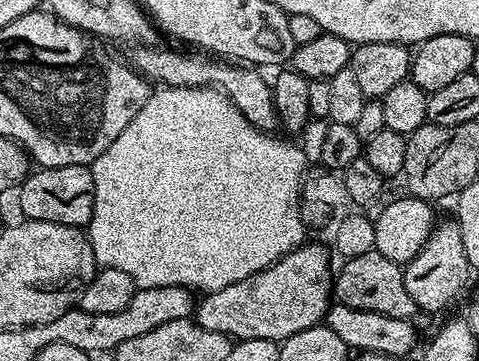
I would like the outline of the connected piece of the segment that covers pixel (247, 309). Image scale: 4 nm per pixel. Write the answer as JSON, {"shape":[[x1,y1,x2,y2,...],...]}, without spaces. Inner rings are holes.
{"shape":[[313,240,288,252,268,268,248,276,248,280,236,280,228,288,211,290,206,298,197,303,196,320,212,332,230,335,231,339,247,342,248,340,272,340,281,344,286,338,298,332,319,325,325,319,327,310,332,305,332,266,330,270,331,251]]}

